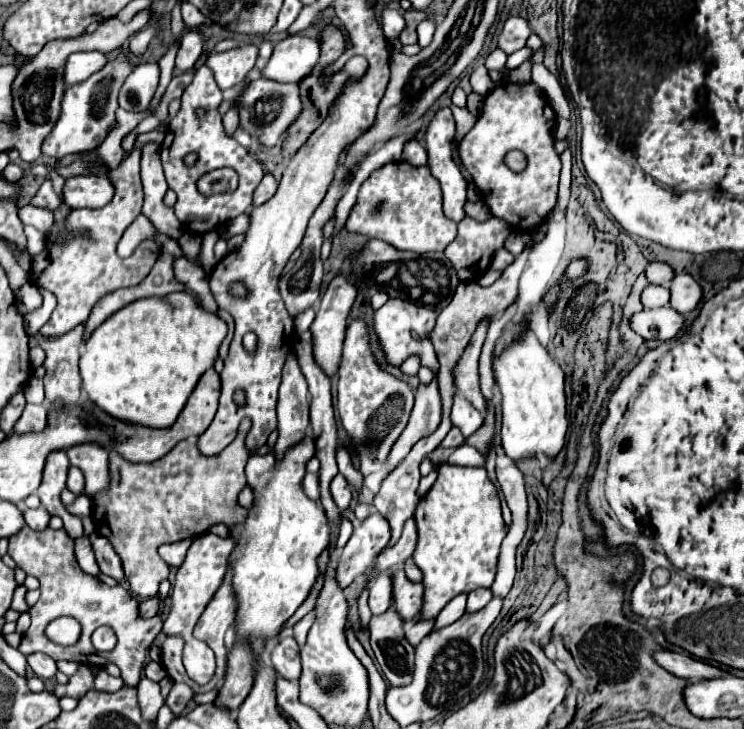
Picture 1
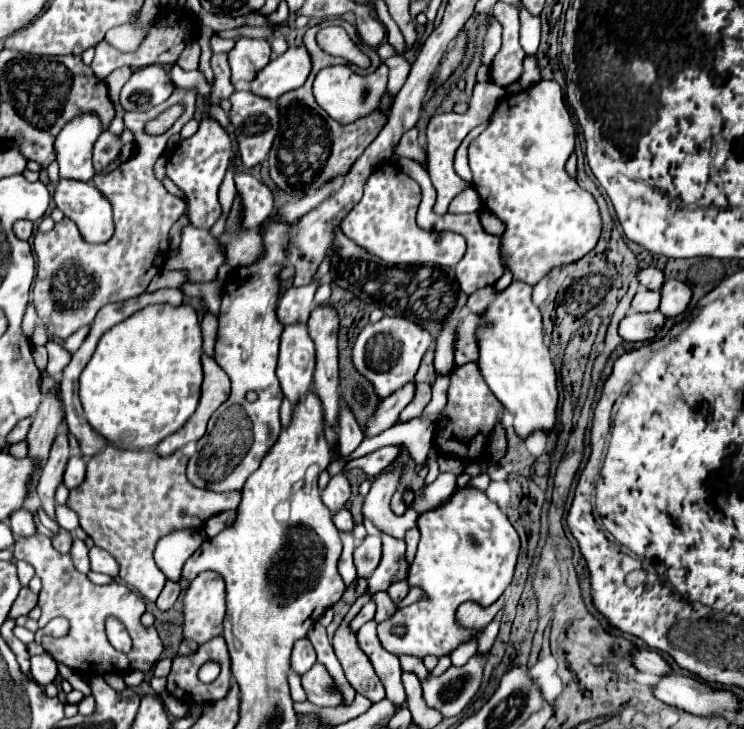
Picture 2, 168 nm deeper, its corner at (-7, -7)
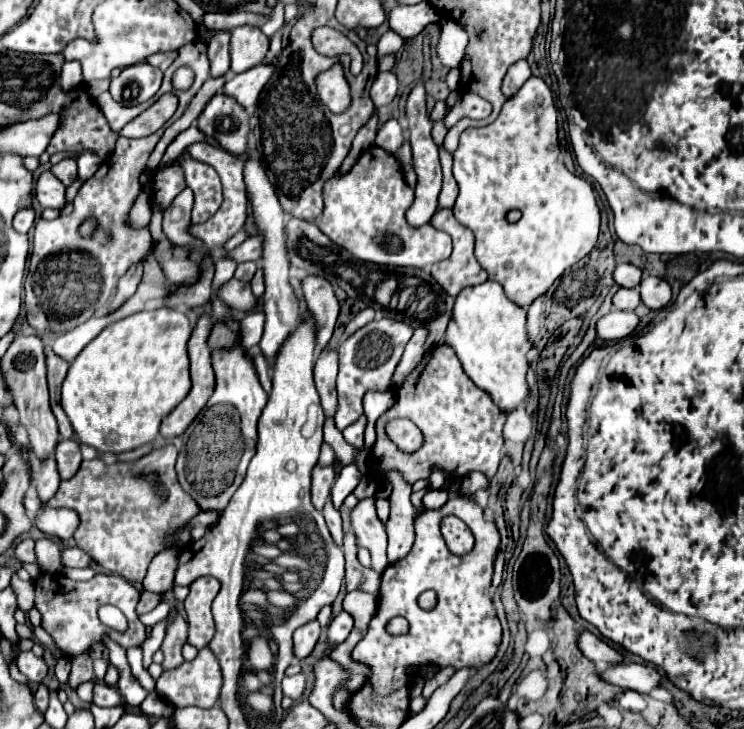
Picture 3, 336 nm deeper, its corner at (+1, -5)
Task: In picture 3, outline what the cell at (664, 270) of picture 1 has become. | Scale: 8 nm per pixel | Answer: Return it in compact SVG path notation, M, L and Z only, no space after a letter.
M630 263L626 265L618 265L614 269L614 281L620 285L620 287L638 287L640 281L642 281L642 271Z

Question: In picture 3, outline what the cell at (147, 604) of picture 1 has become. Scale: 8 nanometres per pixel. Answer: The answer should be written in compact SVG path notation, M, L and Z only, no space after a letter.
M176 549L160 551L148 567L148 575L142 583L144 589L150 593L158 593L158 595L170 591L174 585L176 563L178 563L178 551Z

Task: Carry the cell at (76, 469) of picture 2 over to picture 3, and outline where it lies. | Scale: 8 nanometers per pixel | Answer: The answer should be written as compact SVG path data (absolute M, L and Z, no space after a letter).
M72 439L60 441L56 447L56 465L58 465L60 479L74 477L76 471L80 469L80 463L82 463L82 455L78 443Z

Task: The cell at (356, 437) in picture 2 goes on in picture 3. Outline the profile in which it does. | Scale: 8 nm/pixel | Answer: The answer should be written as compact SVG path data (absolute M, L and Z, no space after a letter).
M322 351L316 367L314 367L314 381L322 401L322 409L326 417L336 415L336 373L338 373L338 353L336 351Z

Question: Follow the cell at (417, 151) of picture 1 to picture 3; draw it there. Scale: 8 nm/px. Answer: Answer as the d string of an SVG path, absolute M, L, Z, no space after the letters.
M390 119L380 131L378 131L378 137L376 137L376 145L382 147L384 151L388 153L396 153L404 143L404 133L402 133L402 127L396 119Z

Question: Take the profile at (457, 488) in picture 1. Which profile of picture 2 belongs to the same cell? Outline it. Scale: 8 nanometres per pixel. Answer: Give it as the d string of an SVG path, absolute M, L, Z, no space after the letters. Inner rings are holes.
M468 487L458 489L444 507L422 513L418 529L422 539L406 581L410 587L420 587L426 599L402 607L382 621L378 625L378 639L392 655L414 655L418 659L426 655L442 657L450 655L458 645L478 639L480 629L462 627L456 621L456 609L466 601L490 607L506 591L514 575L520 539L496 503L486 493ZM394 625L404 625L408 629L406 637L392 635Z

